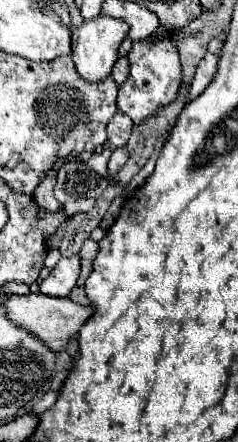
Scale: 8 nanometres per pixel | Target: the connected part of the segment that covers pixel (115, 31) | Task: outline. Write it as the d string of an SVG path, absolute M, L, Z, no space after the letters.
M97 16L91 22L83 22L81 28L73 28L71 30L71 56L75 62L77 74L89 84L103 82L107 76L111 76L113 64L117 60L117 48L125 36L127 36L127 24L119 22L117 18L107 18L107 16Z

